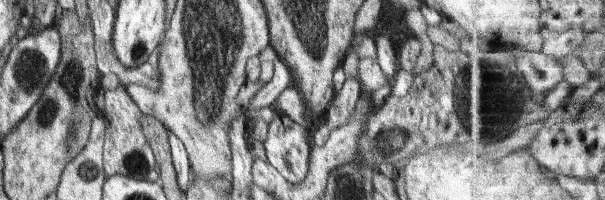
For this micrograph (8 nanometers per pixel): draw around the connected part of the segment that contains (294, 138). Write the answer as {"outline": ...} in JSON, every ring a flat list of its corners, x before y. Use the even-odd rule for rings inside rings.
{"outline":[[277,100,270,106,274,110,274,119,267,126,267,139,263,141,268,163,288,182,301,183,308,175,310,159,309,134,306,129,288,118,277,108]]}

